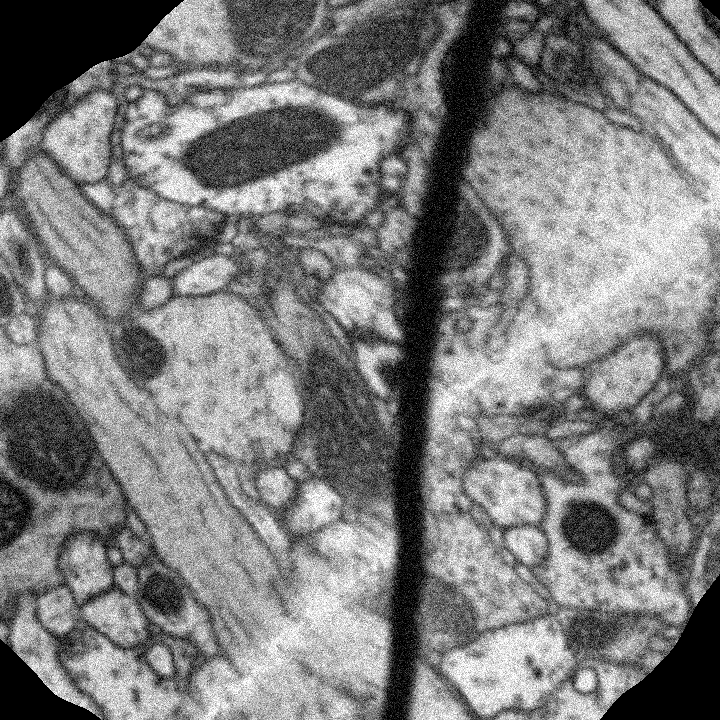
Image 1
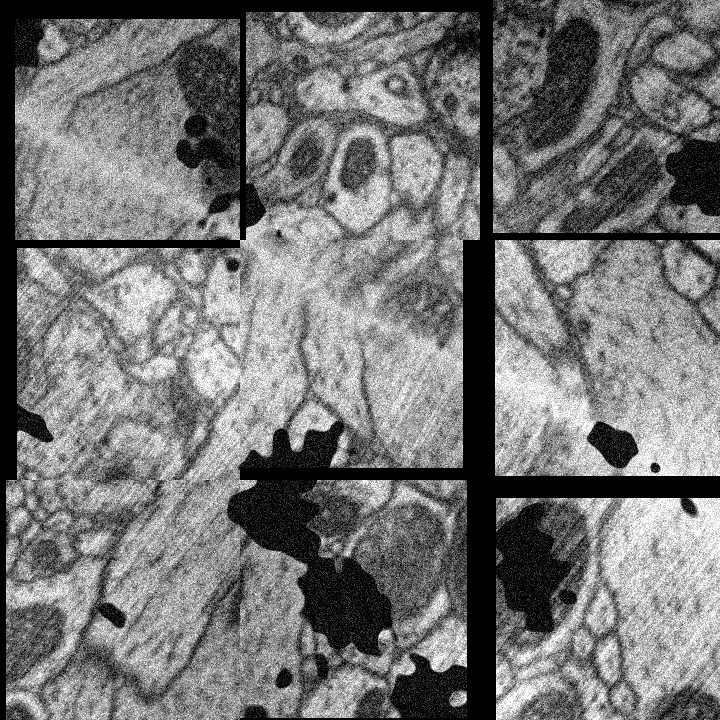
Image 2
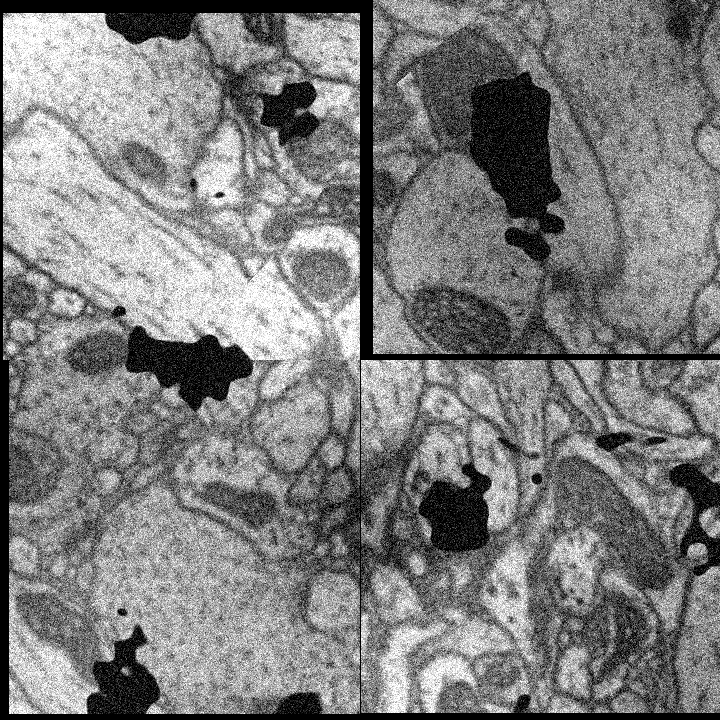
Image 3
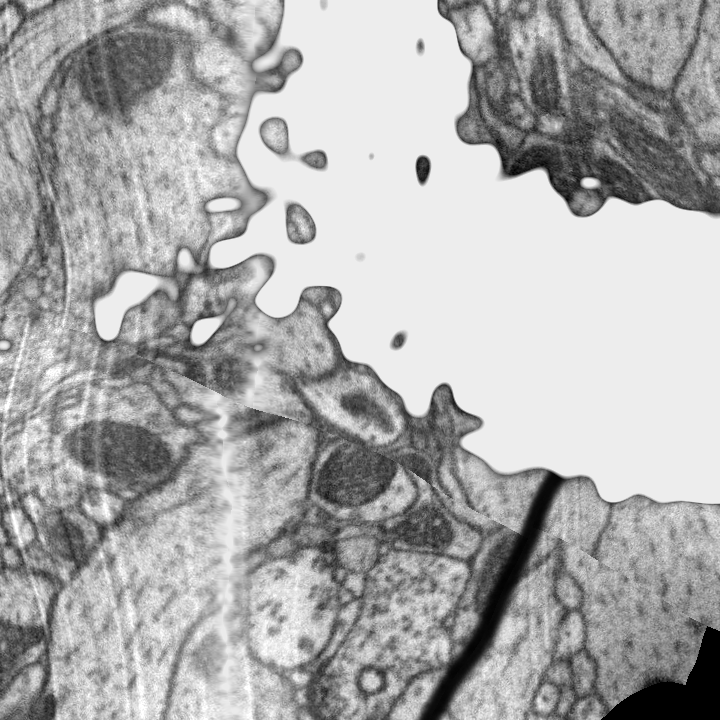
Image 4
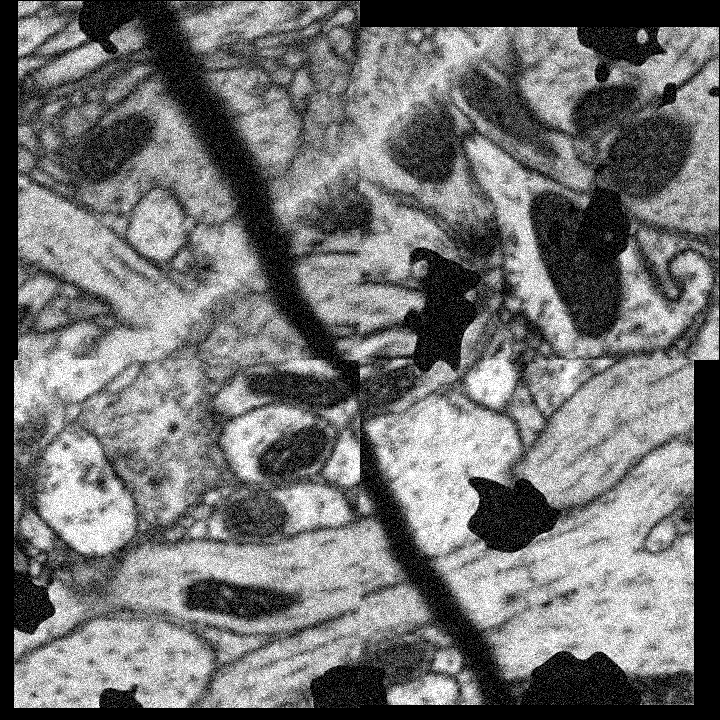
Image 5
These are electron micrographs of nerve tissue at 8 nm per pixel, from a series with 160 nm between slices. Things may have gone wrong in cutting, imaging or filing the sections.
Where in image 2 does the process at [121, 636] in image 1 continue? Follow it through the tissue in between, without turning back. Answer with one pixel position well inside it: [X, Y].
[687, 271]

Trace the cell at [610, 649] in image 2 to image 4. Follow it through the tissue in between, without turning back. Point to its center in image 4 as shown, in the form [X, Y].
[570, 628]

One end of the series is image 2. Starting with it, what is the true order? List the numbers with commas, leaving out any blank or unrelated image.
2, 3, 4, 5, 1

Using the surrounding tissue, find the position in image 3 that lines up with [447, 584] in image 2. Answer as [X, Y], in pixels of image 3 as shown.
[426, 81]

